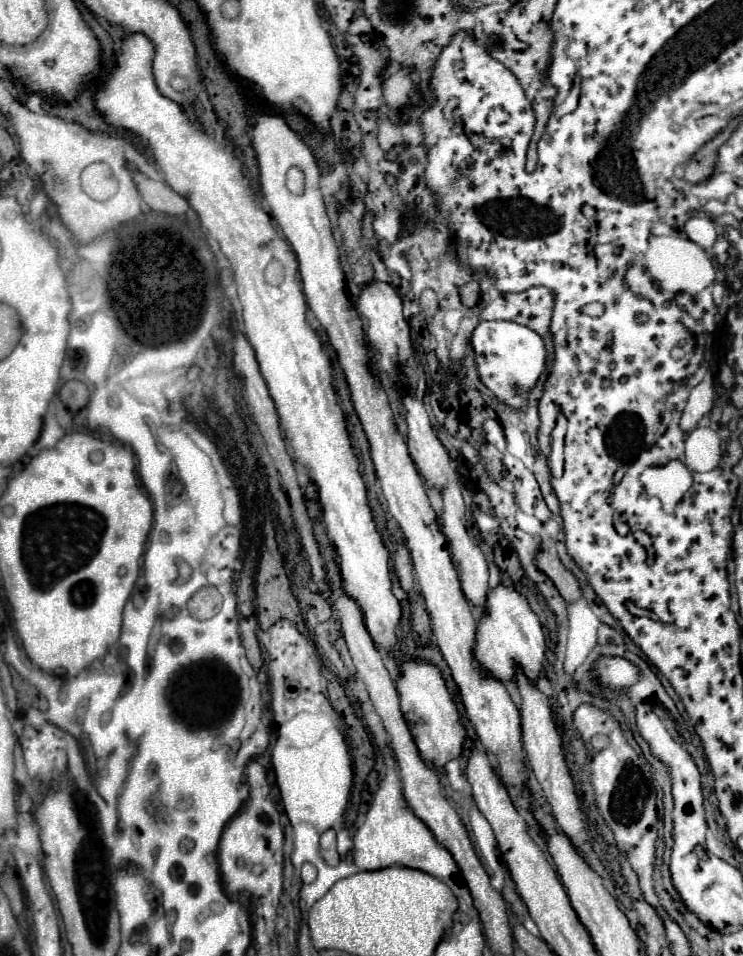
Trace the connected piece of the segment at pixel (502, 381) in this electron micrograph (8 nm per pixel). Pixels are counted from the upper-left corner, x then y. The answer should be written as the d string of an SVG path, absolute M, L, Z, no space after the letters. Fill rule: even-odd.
M481 321L471 335L471 345L481 381L501 403L513 407L515 411L523 411L529 403L529 391L537 385L537 379L545 369L547 351L543 339L529 327L511 321Z

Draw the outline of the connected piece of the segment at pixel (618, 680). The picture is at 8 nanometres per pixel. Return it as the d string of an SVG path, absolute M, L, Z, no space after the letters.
M601 657L593 673L601 685L611 685L615 689L625 689L639 681L639 669L621 657Z

